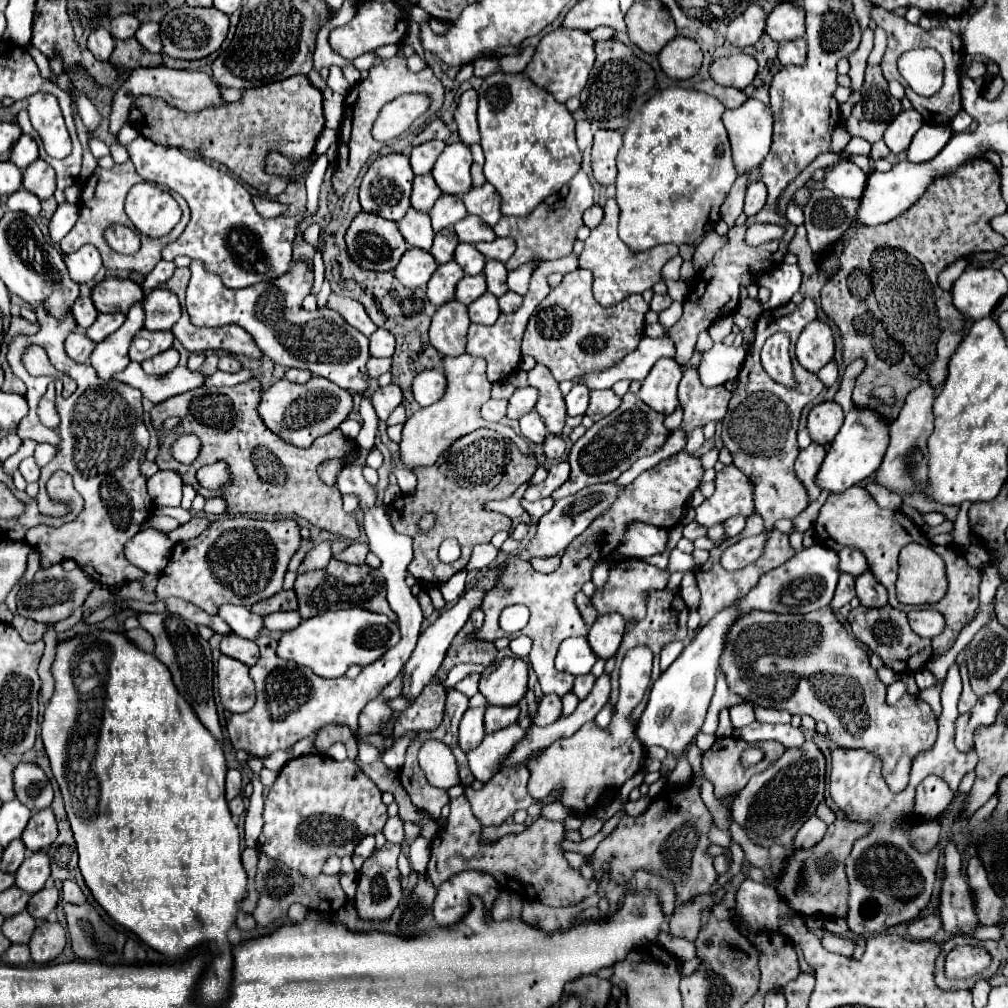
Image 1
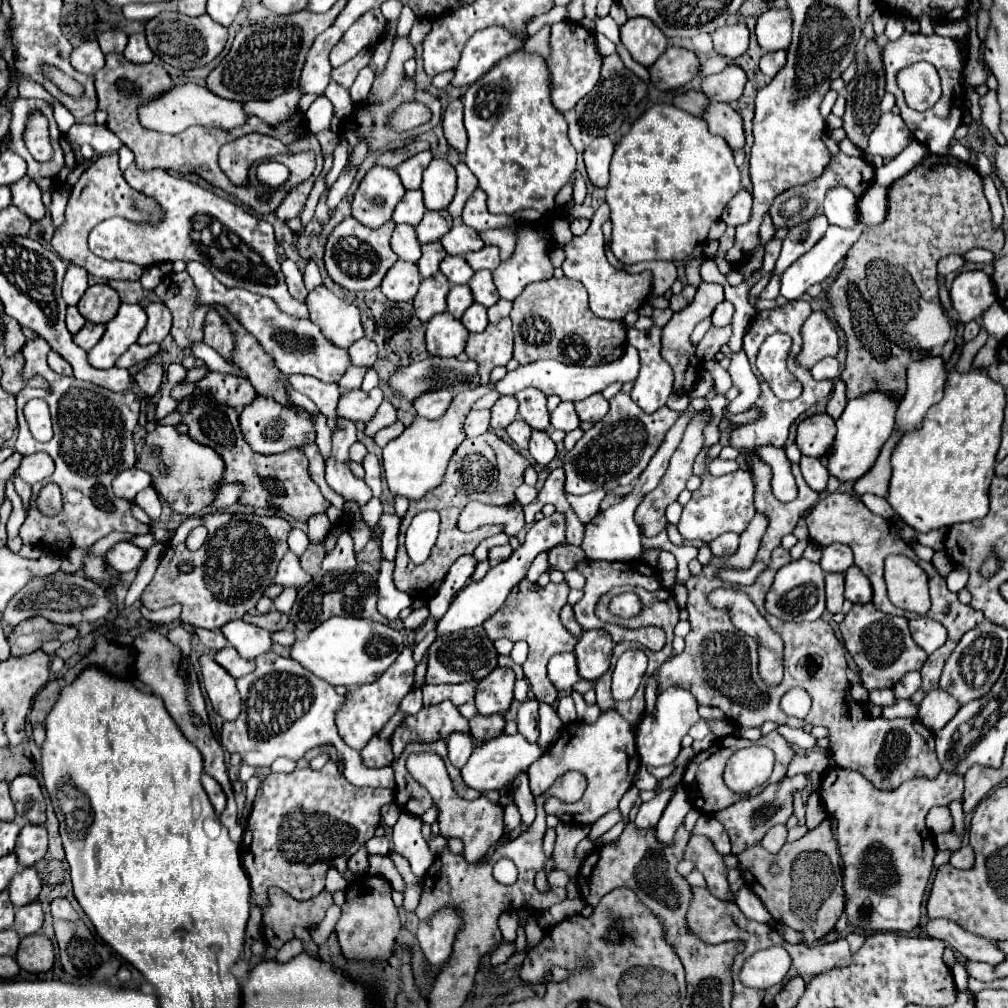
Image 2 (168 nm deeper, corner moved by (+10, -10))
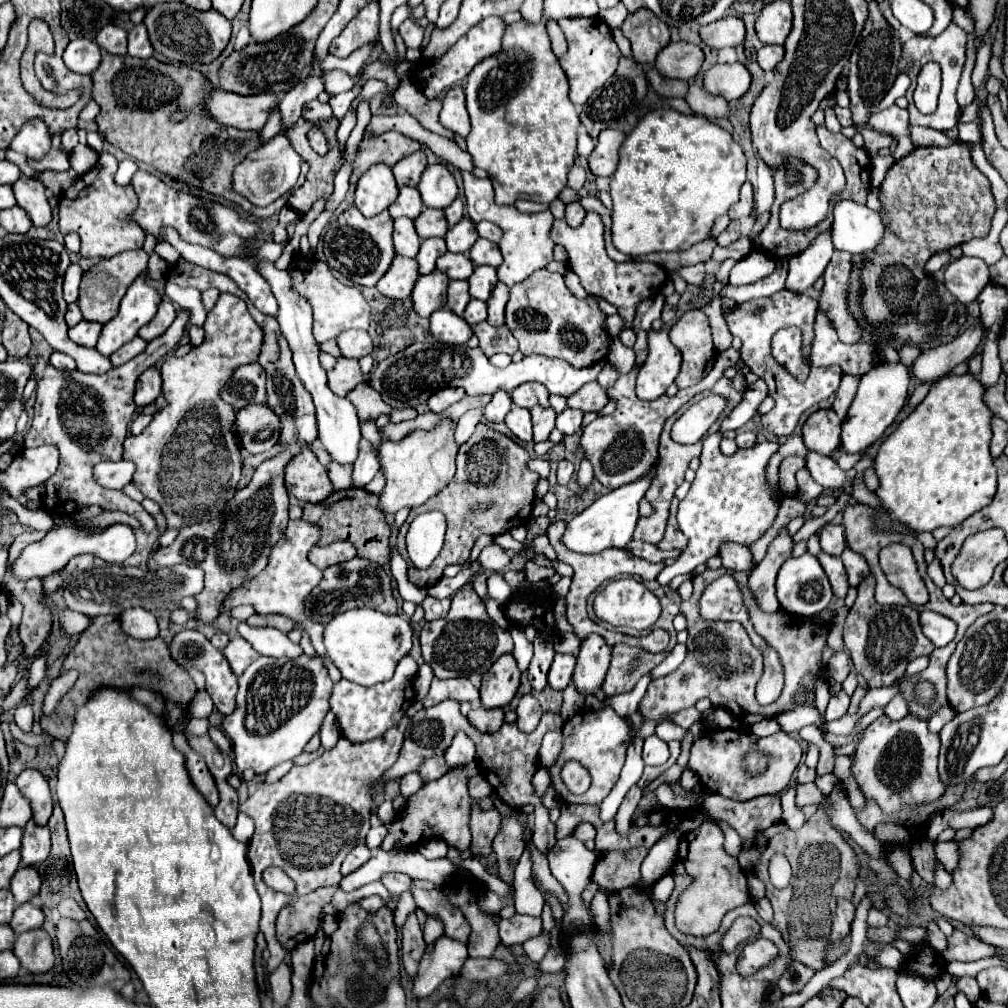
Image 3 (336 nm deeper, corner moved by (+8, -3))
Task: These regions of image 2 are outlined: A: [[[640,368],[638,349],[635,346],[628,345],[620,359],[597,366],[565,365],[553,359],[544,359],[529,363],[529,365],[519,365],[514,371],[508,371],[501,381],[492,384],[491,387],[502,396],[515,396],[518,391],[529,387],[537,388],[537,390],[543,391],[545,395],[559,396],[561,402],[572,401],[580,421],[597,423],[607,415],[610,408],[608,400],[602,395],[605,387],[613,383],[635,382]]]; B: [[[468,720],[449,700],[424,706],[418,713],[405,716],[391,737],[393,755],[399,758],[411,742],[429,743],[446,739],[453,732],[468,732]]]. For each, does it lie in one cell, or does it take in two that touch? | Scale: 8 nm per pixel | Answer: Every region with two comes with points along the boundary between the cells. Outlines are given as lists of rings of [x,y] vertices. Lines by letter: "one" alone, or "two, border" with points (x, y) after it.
A: two, border (601, 393), (594, 392), (574, 403)
B: one

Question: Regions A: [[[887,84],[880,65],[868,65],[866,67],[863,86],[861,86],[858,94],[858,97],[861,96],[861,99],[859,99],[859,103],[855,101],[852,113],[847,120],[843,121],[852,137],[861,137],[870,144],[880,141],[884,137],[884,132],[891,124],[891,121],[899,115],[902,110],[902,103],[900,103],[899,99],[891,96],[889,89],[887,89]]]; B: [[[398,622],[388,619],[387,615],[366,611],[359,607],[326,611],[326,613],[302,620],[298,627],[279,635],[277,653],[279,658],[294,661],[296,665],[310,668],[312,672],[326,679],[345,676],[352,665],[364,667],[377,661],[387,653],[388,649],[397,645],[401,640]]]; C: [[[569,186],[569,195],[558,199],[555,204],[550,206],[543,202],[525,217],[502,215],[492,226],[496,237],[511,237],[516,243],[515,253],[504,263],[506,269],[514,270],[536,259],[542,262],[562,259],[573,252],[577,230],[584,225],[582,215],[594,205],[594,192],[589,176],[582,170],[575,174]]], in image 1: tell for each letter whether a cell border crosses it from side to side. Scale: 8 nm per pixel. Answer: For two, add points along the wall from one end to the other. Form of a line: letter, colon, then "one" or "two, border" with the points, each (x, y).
A: one
B: one
C: one

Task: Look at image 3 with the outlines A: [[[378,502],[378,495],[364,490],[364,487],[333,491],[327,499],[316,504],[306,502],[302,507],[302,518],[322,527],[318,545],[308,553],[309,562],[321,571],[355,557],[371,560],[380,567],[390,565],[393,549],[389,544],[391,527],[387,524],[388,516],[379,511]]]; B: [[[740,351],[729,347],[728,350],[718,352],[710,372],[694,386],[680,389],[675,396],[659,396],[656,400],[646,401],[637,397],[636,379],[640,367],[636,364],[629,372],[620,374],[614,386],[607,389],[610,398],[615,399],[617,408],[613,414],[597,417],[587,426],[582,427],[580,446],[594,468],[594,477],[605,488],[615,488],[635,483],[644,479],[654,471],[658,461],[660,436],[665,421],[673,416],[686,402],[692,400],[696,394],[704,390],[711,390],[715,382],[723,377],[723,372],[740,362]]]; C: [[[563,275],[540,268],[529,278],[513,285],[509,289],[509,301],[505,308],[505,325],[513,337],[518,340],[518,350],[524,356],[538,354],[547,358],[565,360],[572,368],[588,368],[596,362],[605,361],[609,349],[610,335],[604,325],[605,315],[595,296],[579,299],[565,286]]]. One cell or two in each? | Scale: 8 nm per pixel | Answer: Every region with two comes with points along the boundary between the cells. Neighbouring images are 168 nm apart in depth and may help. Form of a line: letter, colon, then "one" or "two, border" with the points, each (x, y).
A: two, border (317, 545), (326, 545), (337, 540), (346, 540), (355, 548), (356, 556)
B: one
C: one

